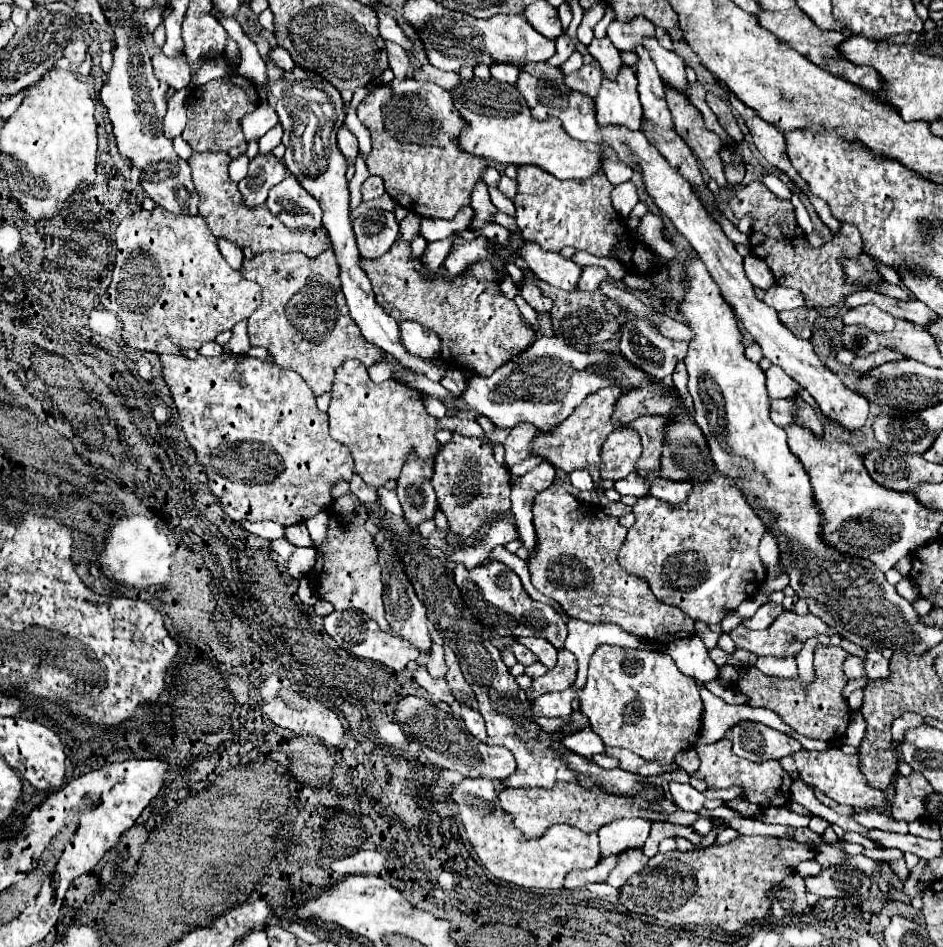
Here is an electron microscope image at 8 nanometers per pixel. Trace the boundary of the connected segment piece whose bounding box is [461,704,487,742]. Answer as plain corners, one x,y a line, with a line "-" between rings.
461,704
461,718
465,720
467,730
469,730
475,738
487,742
485,720
483,720
483,716
481,716
477,710
473,710
473,708
469,708
469,706
471,706
471,704

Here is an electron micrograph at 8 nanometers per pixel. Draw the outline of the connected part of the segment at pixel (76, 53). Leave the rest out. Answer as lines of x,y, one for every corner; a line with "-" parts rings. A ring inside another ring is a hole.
73,40
73,42
69,42
67,46
65,46
65,58
71,62
71,64
75,64
75,66
81,66
83,64
83,60
85,60
85,52
87,52
87,46
83,44
83,42
79,42
79,40

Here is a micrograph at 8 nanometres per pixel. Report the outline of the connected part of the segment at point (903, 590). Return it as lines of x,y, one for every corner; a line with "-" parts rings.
901,578
901,582
895,588
897,588
897,594
909,602
915,602
919,598
919,590
915,588
915,582
911,578

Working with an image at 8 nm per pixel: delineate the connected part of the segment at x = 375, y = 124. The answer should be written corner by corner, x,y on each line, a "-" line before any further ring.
415,78
393,80
371,92
359,104
357,116
369,128
373,140
373,150
367,158
369,174
383,178
387,194
395,202
399,202
399,206
423,218
443,218
443,220
453,220
463,206
469,206
473,186
481,180
487,162
479,156
471,156
461,150
459,136
463,128
467,128
467,120
459,114
453,96
447,90
439,88
437,84
417,82

